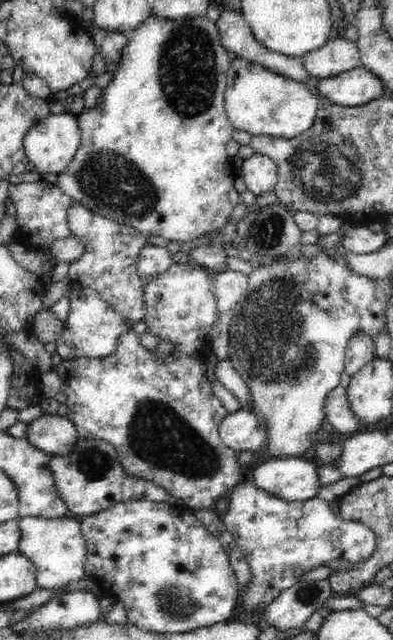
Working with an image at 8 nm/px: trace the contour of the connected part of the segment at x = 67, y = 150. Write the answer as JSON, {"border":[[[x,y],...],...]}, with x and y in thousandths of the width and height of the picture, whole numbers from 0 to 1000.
{"border":[[[181,175],[125,177],[61,213],[61,236],[71,253],[84,256],[89,267],[99,272],[153,273],[165,269],[176,256],[183,255],[201,228],[204,195],[196,183]]]}

